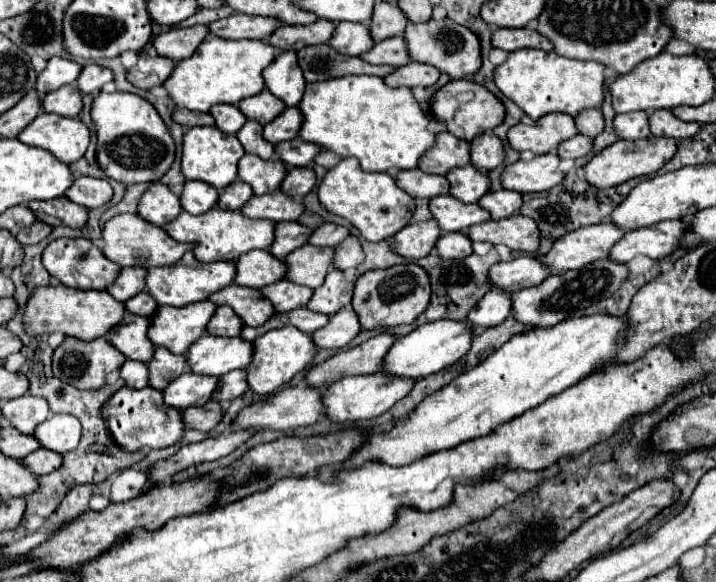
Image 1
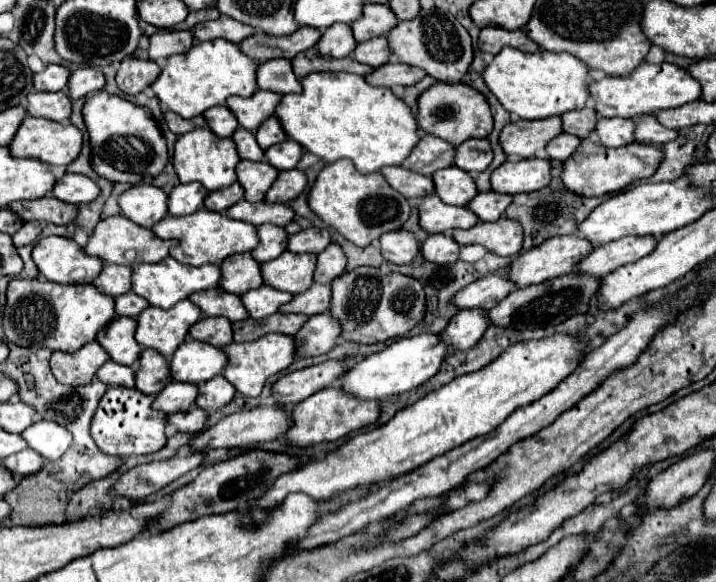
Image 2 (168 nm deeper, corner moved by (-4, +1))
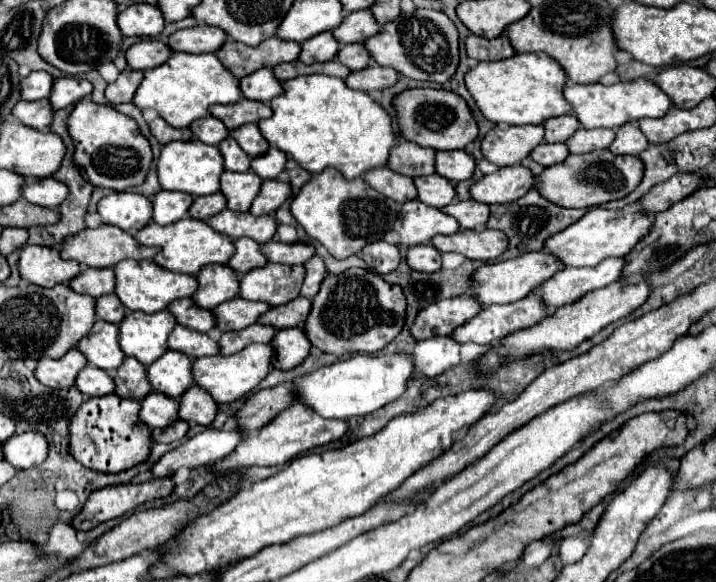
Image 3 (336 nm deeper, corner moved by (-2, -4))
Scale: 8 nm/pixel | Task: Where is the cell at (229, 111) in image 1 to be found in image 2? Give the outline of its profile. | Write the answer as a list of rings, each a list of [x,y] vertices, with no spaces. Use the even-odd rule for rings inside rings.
[[[225,105],[211,107],[211,109],[207,109],[203,115],[207,117],[209,129],[211,129],[217,137],[231,137],[233,131],[239,127],[235,115],[231,115],[231,111],[227,111]]]

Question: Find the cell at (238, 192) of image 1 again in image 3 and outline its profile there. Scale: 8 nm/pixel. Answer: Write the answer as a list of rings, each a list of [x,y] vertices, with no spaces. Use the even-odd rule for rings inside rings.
[[[221,192],[217,194],[209,194],[209,196],[199,196],[193,200],[191,208],[189,208],[189,216],[195,220],[207,220],[215,214],[219,214],[225,208],[227,200]]]

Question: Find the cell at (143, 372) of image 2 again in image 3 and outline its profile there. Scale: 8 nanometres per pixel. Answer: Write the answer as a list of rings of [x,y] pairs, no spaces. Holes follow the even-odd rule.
[[[133,358],[123,360],[119,370],[115,370],[113,380],[115,380],[115,394],[127,400],[141,402],[151,392],[151,384],[147,382],[145,376],[145,366]]]

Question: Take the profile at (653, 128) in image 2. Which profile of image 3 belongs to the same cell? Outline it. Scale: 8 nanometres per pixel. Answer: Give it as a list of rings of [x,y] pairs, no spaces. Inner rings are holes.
[[[627,122],[621,128],[617,128],[617,136],[615,142],[611,144],[609,152],[613,154],[631,154],[637,156],[641,154],[645,148],[649,146],[647,138],[643,136],[643,132],[639,130],[639,126],[635,122]]]

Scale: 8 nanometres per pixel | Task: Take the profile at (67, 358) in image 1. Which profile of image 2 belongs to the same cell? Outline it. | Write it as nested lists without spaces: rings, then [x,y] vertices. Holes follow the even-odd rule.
[[[93,341],[75,353],[53,351],[49,363],[51,363],[51,371],[59,383],[77,387],[77,385],[91,383],[91,379],[95,377],[95,371],[101,365],[105,365],[107,361],[109,361],[109,357],[105,355],[103,347],[97,341]]]

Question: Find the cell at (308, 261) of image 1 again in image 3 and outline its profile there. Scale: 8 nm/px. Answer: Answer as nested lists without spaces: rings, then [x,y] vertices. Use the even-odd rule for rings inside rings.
[[[265,264],[263,268],[255,268],[241,276],[239,298],[281,306],[299,296],[303,276],[303,266]]]

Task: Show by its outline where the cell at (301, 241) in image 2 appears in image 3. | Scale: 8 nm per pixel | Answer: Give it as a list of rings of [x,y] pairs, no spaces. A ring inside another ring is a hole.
[[[267,242],[267,244],[261,244],[261,250],[263,250],[263,256],[267,258],[267,262],[273,262],[273,264],[289,264],[289,266],[303,264],[315,252],[313,246],[299,244],[299,242],[295,242],[295,244]]]

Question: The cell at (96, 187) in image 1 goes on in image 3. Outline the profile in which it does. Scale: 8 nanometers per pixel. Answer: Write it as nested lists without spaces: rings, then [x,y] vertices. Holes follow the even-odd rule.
[[[43,178],[43,180],[27,180],[23,184],[21,198],[45,206],[45,208],[57,208],[65,198],[67,198],[69,188],[63,182],[57,182],[55,178]]]

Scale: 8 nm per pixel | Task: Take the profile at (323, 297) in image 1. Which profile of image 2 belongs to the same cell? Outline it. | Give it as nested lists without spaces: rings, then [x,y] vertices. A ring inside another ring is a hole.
[[[313,283],[305,293],[295,295],[291,303],[283,305],[281,313],[305,313],[305,315],[317,315],[329,311],[329,299],[331,299],[331,287]]]

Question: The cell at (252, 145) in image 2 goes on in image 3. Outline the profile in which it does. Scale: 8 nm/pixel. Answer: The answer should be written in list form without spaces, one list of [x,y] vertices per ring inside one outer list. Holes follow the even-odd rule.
[[[231,136],[225,138],[217,148],[223,156],[225,170],[231,170],[231,172],[247,172],[249,170],[251,158],[241,150],[239,144],[235,144],[235,140]]]

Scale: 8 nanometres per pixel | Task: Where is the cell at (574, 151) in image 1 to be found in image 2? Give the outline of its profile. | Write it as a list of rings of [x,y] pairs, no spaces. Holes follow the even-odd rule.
[[[561,133],[545,149],[547,149],[547,153],[549,153],[551,159],[565,161],[565,159],[569,159],[577,151],[579,145],[581,145],[581,139],[579,137],[569,135],[569,133]]]

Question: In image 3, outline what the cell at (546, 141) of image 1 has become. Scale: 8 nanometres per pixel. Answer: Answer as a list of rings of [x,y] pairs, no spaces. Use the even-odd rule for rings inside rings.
[[[509,126],[505,130],[493,128],[493,130],[489,130],[483,136],[483,140],[481,140],[481,152],[483,152],[485,160],[489,160],[491,164],[495,164],[495,166],[501,168],[501,166],[519,164],[541,142],[543,142],[543,126]]]

